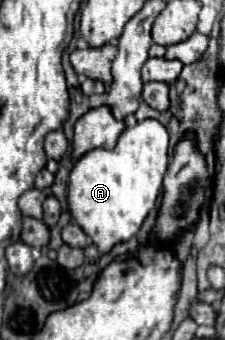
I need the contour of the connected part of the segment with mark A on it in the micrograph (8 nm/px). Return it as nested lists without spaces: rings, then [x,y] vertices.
[[[158,120],[126,126],[114,150],[96,148],[84,154],[70,172],[68,204],[72,218],[86,230],[100,252],[136,236],[146,216],[156,208],[162,180],[168,170],[168,130]]]

